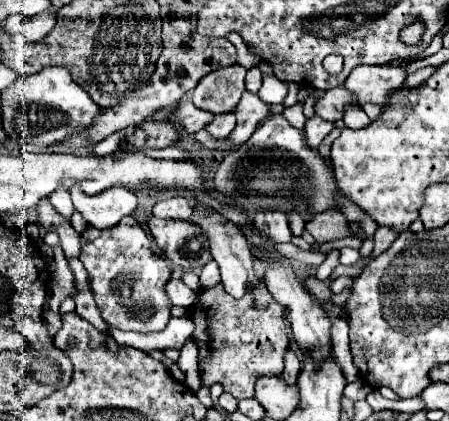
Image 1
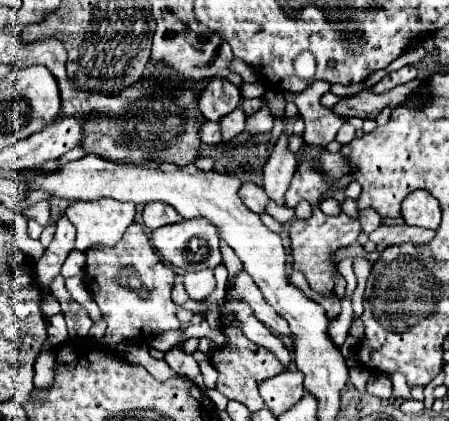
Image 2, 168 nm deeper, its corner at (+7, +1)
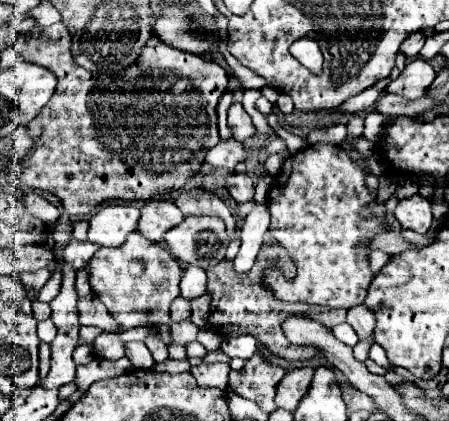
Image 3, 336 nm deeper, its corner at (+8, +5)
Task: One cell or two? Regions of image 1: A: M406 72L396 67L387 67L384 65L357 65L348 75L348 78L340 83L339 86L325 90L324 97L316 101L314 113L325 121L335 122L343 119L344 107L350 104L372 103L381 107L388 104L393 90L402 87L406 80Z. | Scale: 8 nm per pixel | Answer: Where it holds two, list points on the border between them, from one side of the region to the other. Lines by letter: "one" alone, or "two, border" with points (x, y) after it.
A: two, border (339, 85), (351, 92), (359, 102)

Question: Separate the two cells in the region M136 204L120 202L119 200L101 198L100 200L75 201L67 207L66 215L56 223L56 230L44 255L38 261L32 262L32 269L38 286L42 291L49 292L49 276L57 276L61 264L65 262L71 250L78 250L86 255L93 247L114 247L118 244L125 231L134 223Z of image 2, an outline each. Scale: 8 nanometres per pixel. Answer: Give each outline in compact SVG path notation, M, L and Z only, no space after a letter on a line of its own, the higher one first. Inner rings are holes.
M101 198L100 200L75 201L67 207L66 215L76 228L75 249L86 255L93 247L114 247L125 231L134 223L136 204Z
M67 215L62 216L56 223L56 230L44 255L38 261L32 262L32 269L38 286L42 291L49 292L49 276L57 276L61 264L65 262L69 252L75 250L76 228L70 224Z

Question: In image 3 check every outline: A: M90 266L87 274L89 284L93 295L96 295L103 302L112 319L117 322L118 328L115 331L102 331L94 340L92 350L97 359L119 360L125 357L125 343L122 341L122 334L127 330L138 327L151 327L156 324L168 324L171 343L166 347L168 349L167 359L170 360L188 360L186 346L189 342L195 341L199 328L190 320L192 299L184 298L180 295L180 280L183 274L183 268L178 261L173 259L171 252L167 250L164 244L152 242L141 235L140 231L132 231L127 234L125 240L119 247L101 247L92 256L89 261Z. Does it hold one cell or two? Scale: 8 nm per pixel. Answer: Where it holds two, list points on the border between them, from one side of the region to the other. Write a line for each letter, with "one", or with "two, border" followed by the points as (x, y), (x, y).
A: two, border (179, 295), (170, 303), (169, 316), (174, 321), (189, 319)

